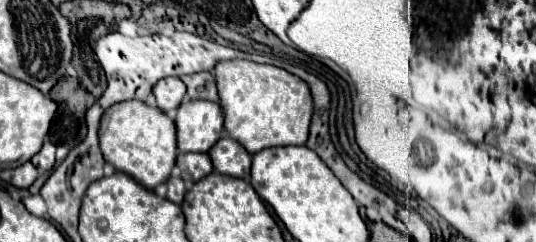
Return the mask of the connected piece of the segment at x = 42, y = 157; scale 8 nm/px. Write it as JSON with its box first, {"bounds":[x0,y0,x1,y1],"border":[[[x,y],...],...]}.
{"bounds":[30,142,56,170],"border":[[[44,142],[44,146],[40,148],[40,152],[34,154],[30,162],[38,170],[52,170],[52,166],[54,166],[54,152],[56,152],[56,146],[52,142]]]}

